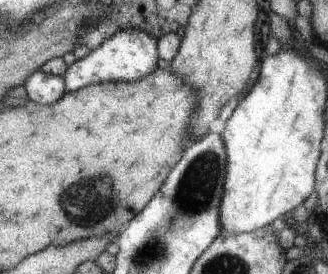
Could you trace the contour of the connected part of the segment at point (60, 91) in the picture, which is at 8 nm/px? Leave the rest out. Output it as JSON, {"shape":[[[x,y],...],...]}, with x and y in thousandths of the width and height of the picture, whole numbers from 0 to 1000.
{"shape":[[[113,259],[79,299],[91,358],[125,380],[168,380],[204,343],[207,314],[198,281],[168,277],[137,259]]]}

